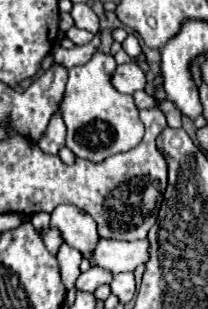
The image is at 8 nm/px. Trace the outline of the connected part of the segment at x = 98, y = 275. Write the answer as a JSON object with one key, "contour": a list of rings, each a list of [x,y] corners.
{"contour":[[[92,267],[86,273],[80,273],[76,287],[82,291],[90,291],[94,293],[100,285],[110,285],[112,281],[112,273],[108,273],[108,269],[100,269],[100,267]]]}

